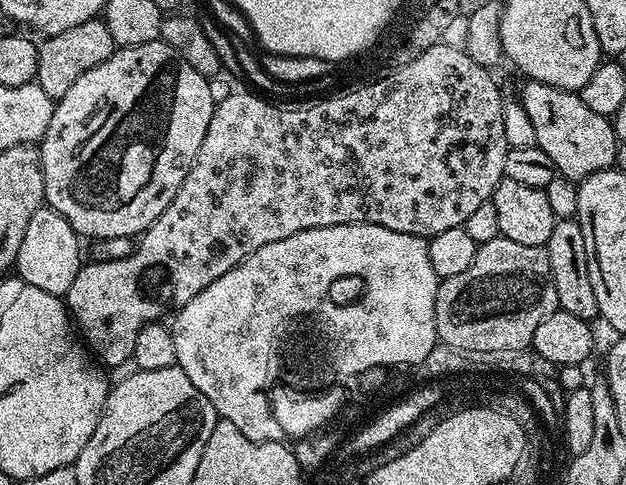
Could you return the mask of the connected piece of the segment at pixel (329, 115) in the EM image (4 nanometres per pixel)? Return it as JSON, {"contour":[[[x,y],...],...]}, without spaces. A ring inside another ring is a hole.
{"contour":[[[439,42],[425,49],[421,57],[409,61],[409,65],[397,68],[383,79],[364,82],[348,94],[341,91],[331,93],[328,99],[319,99],[316,103],[299,103],[296,107],[286,107],[283,103],[270,103],[259,95],[239,95],[239,93],[233,93],[225,97],[225,101],[216,103],[215,112],[209,121],[209,129],[205,129],[205,141],[201,141],[201,149],[197,149],[197,157],[189,173],[181,189],[177,189],[173,201],[169,201],[165,213],[161,213],[161,217],[157,217],[157,221],[153,221],[153,225],[138,236],[137,246],[128,255],[120,259],[99,259],[94,261],[95,263],[84,262],[79,268],[77,277],[73,277],[73,285],[69,285],[65,296],[67,310],[78,334],[85,340],[94,358],[104,368],[119,367],[123,362],[128,362],[133,353],[133,345],[137,345],[137,333],[141,333],[146,323],[162,320],[167,307],[178,309],[193,301],[193,297],[197,297],[197,293],[201,293],[205,285],[213,285],[217,277],[229,273],[229,269],[233,269],[245,257],[261,249],[261,245],[293,237],[293,233],[301,233],[305,229],[321,229],[329,225],[372,223],[385,225],[387,229],[399,233],[432,237],[447,229],[462,227],[469,213],[474,213],[481,204],[488,202],[495,192],[495,186],[505,178],[503,170],[509,150],[505,141],[503,116],[505,96],[499,92],[499,87],[491,75],[494,74],[488,68],[477,65],[477,61],[473,61],[473,57],[469,57],[464,48]]]}

